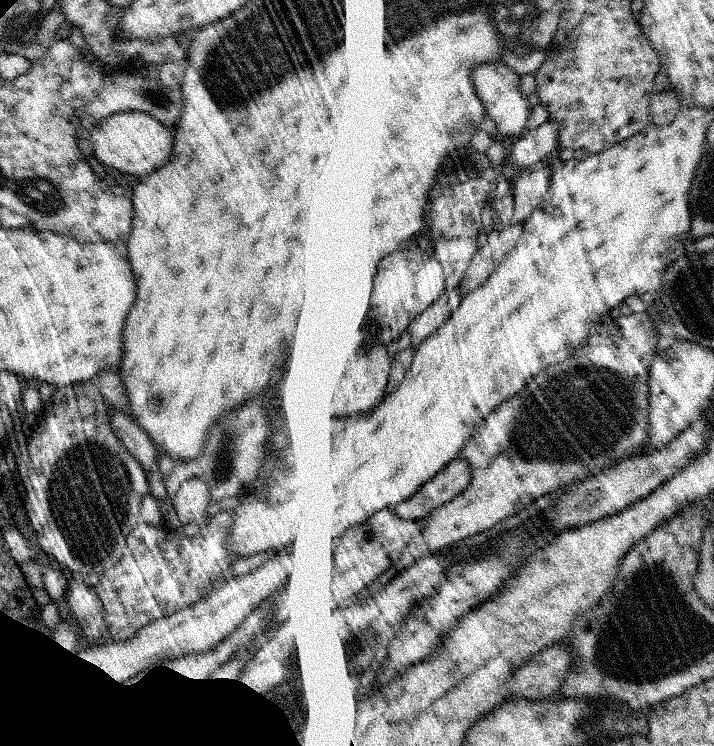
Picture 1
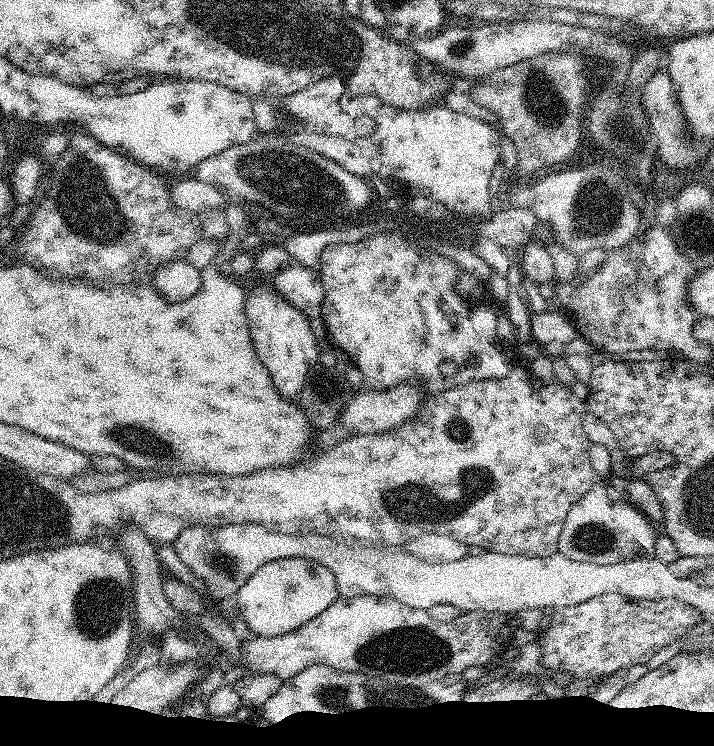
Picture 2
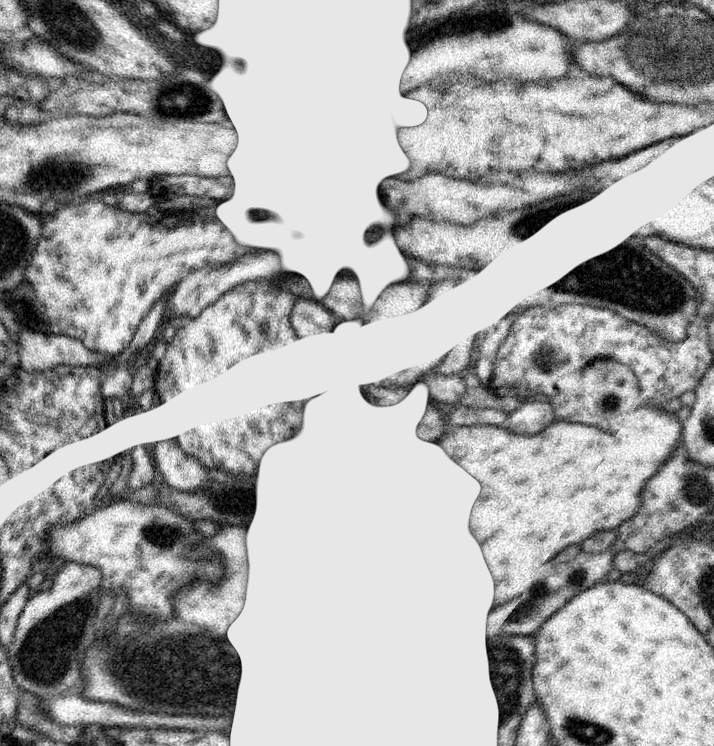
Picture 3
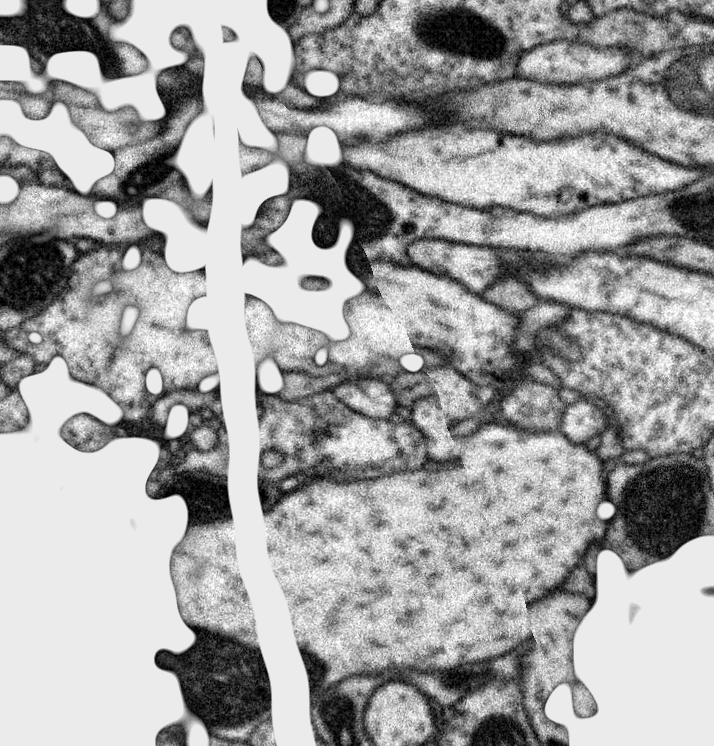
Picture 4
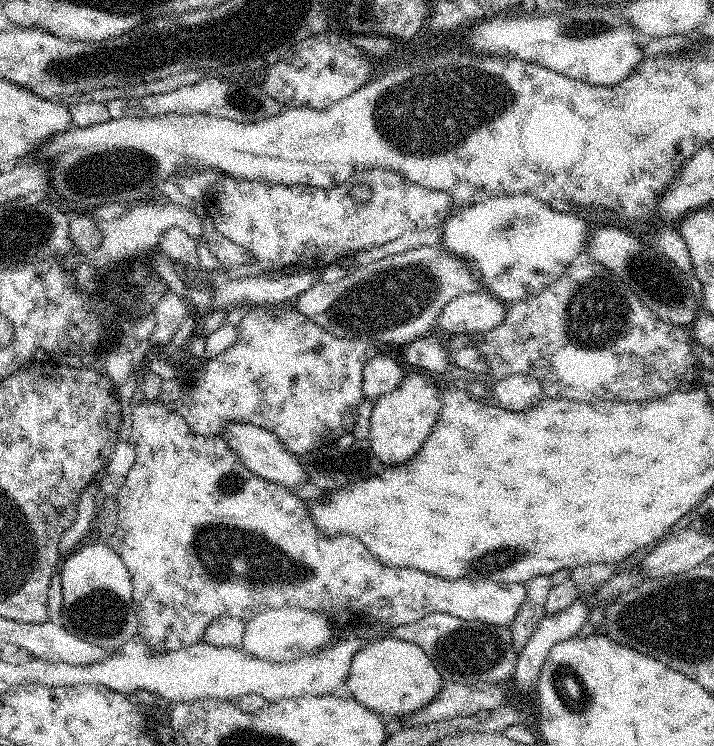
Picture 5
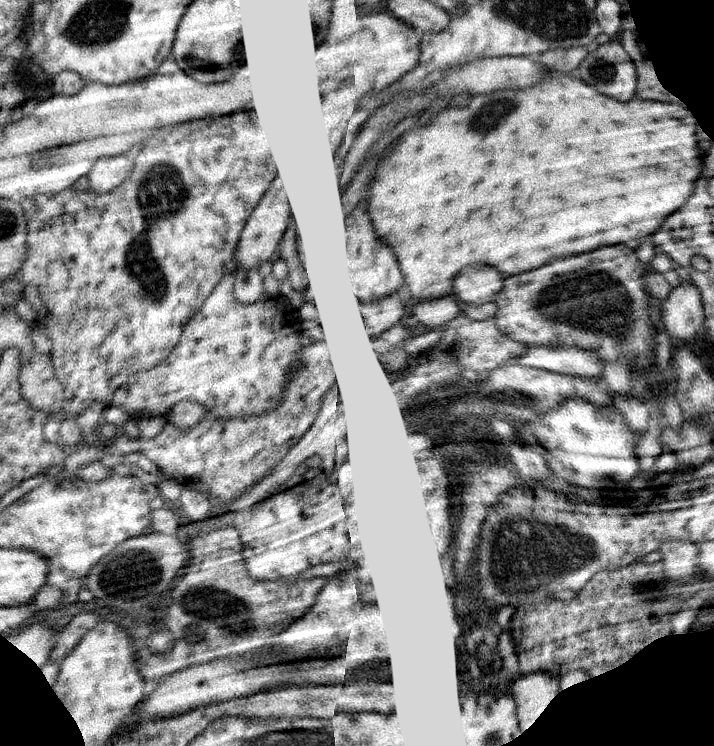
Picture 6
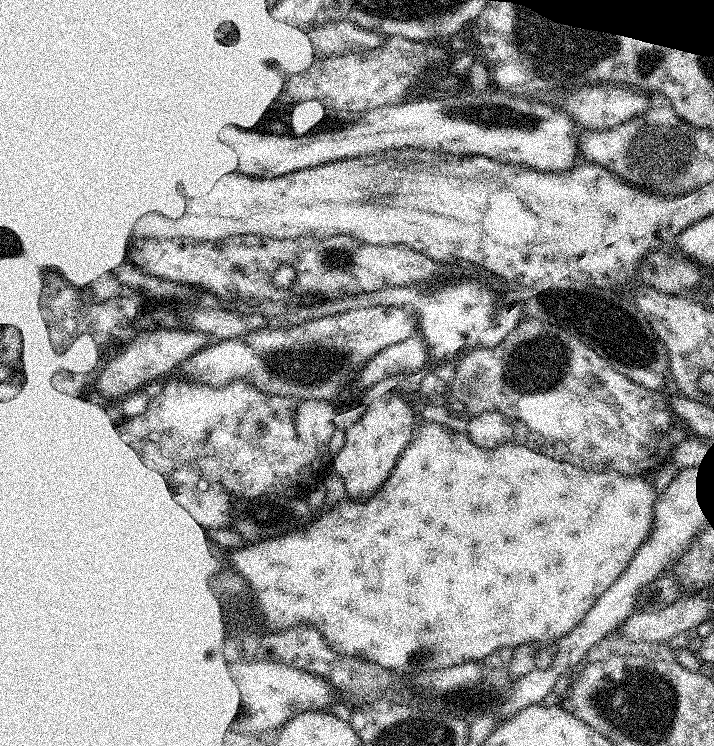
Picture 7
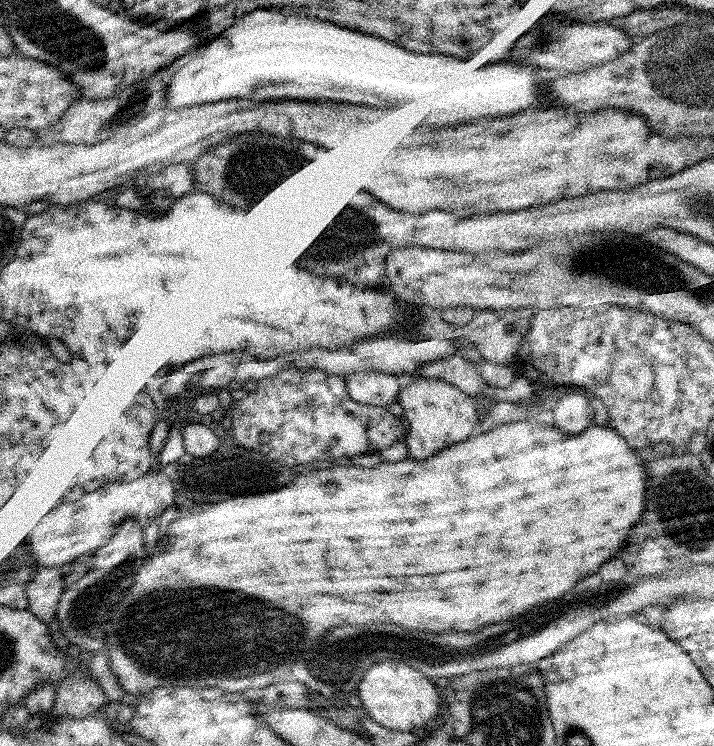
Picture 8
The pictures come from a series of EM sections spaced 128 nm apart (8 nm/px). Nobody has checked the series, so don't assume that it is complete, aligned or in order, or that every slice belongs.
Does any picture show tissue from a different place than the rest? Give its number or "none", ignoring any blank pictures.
none

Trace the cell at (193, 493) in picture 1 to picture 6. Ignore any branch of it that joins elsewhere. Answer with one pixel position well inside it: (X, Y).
(478, 283)

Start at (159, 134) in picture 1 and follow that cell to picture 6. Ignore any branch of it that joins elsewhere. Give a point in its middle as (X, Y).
(217, 33)

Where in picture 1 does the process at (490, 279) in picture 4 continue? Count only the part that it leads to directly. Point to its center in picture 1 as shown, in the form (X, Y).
(447, 483)

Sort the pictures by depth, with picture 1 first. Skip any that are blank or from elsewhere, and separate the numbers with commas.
1, 4, 8, 3, 7, 5, 2, 6

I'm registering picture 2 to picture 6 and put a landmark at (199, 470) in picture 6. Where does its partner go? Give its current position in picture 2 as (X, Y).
(481, 274)

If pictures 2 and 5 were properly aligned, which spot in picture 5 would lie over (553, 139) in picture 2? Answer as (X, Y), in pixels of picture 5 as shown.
(172, 185)

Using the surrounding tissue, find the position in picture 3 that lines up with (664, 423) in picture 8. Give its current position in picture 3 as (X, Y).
(652, 395)

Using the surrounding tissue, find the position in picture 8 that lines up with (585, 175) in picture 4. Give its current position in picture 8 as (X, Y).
(554, 173)

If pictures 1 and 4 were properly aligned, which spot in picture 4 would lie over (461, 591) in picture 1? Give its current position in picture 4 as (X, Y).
(506, 172)

